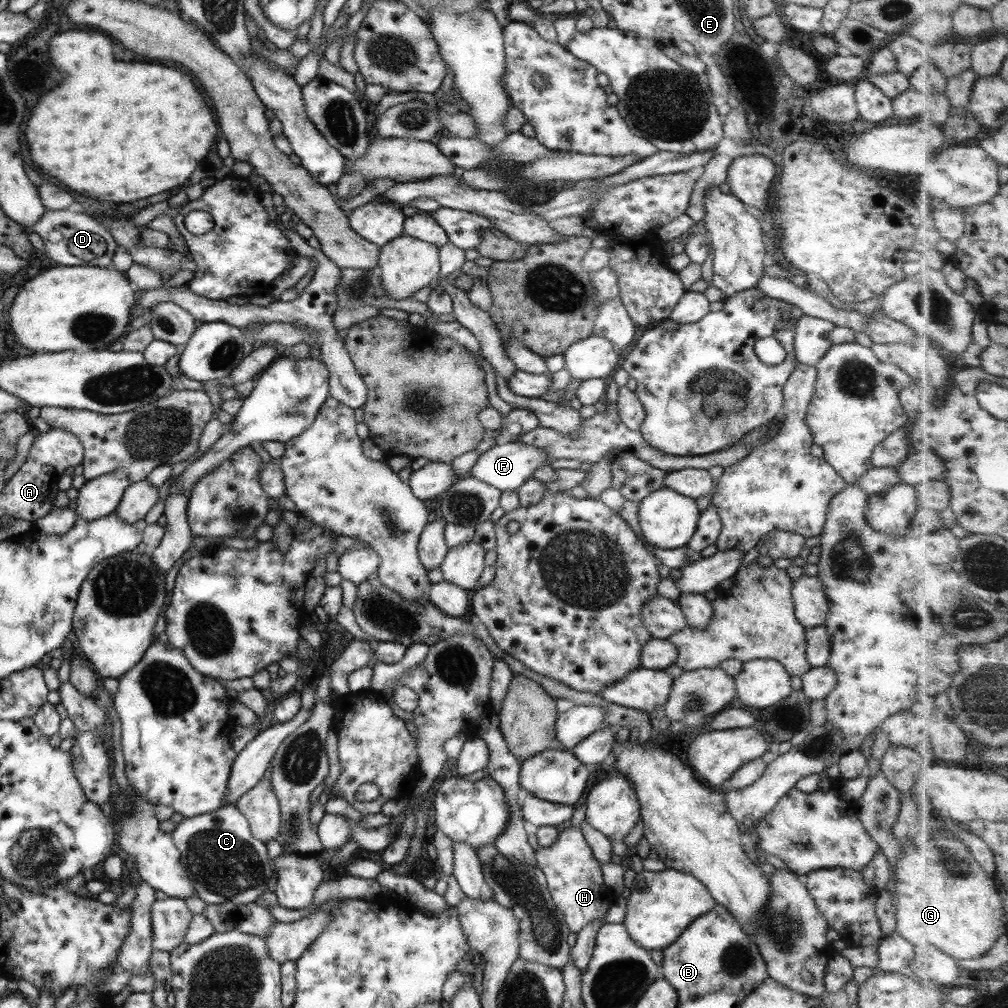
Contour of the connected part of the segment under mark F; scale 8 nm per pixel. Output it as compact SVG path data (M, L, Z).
M498 441L489 450L480 454L471 465L468 476L472 476L485 482L485 484L497 489L499 493L505 491L516 491L524 482L532 476L535 468L541 465L549 465L553 460L548 460L544 452L537 446L529 446L520 442Z

